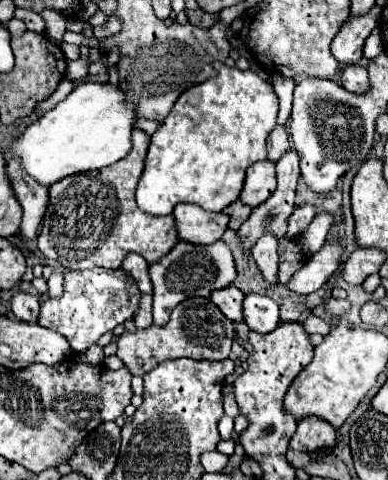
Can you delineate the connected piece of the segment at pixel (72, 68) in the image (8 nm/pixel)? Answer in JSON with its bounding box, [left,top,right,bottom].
[66,47,88,81]

